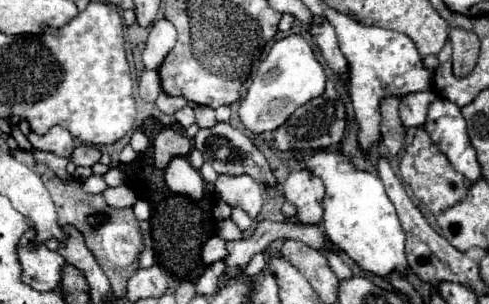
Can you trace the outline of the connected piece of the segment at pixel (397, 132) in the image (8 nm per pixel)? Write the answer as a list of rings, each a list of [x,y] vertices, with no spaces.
[[[387,98],[381,102],[381,134],[383,134],[383,144],[387,146],[387,150],[395,156],[405,140],[405,128],[399,120],[399,100],[401,98]]]

